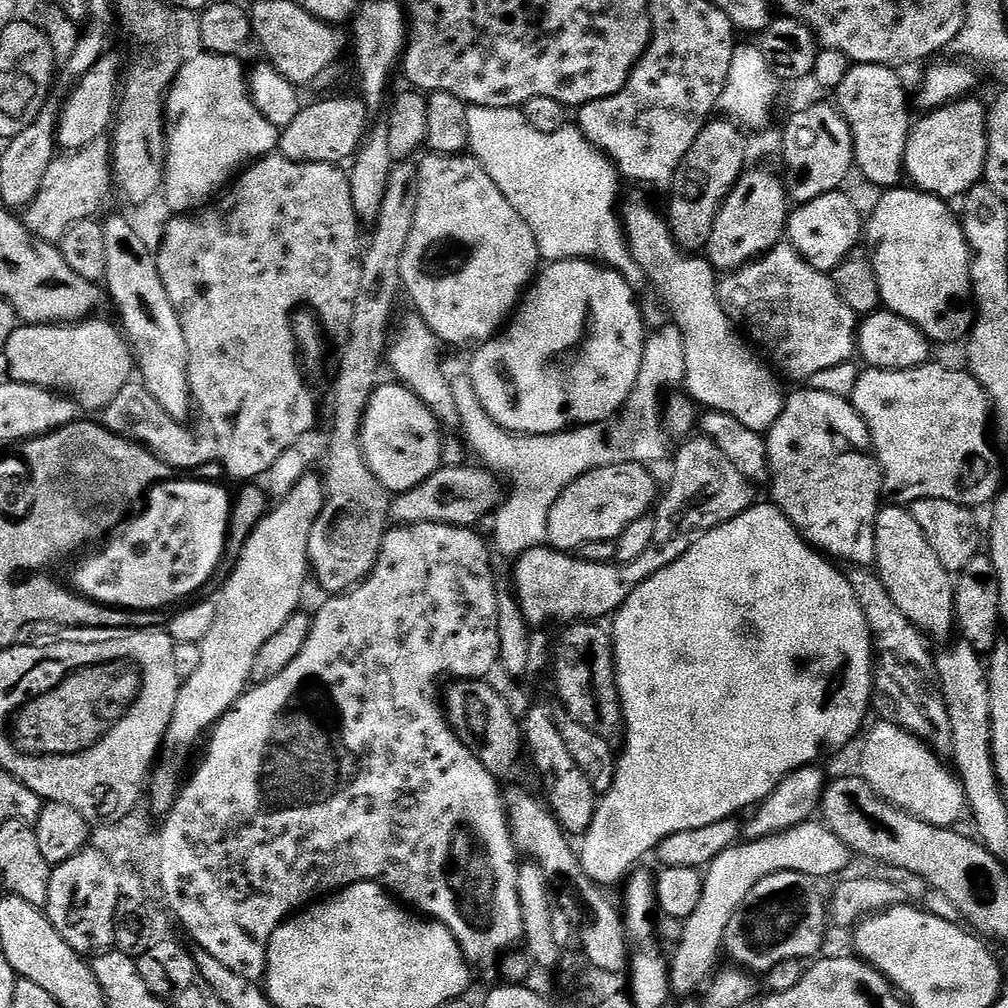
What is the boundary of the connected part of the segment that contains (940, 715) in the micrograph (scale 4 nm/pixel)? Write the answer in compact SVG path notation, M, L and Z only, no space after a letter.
M852 566L846 575L866 614L866 626L872 631L874 649L874 712L880 720L889 720L894 726L913 732L933 752L948 754L952 750L952 727L946 698L942 694L940 675L936 673L933 653L928 653L926 637L898 610L890 598L882 578L868 566Z

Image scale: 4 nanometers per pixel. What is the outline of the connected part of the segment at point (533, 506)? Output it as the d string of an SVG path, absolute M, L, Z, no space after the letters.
M655 303L643 305L644 323L649 329L660 328L664 323L666 326L657 332L647 333L638 382L624 407L607 422L577 426L552 436L526 436L519 432L507 432L498 426L498 422L494 422L492 415L482 406L471 375L464 374L452 380L454 403L458 405L460 415L459 431L467 447L473 453L476 451L491 471L499 474L507 483L508 480L512 483L512 496L503 497L494 516L496 525L492 528L491 539L497 553L500 551L504 556L515 558L526 550L541 547L548 538L548 519L554 502L558 502L564 487L582 474L602 466L653 466L659 460L669 459L670 436L662 419L662 401L671 384L680 386L685 383L686 346L682 330L669 322L670 317L663 303Z

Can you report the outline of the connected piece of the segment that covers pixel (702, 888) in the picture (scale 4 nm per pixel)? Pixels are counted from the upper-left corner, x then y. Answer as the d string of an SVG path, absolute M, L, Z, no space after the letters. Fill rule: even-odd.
M813 818L785 832L757 840L745 839L730 846L730 850L722 850L718 858L708 863L703 875L699 868L664 868L661 876L657 875L654 880L659 911L684 921L684 933L673 951L676 953L670 956L668 983L671 991L675 995L677 992L680 998L692 998L711 983L718 971L716 963L720 960L720 952L722 956L725 951L726 930L742 902L746 902L746 894L750 894L762 878L779 872L801 872L813 878L839 877L844 874L839 872L848 868L848 856L850 850L827 824ZM700 876L704 876L704 880Z

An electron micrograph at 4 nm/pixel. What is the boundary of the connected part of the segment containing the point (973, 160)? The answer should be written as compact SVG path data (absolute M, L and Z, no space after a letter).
M976 99L956 100L953 104L925 111L924 117L921 120L919 117L913 123L906 148L904 170L907 179L921 192L930 192L942 200L952 202L955 201L955 196L957 198L967 196L973 186L983 181L988 153L988 108L982 101Z

